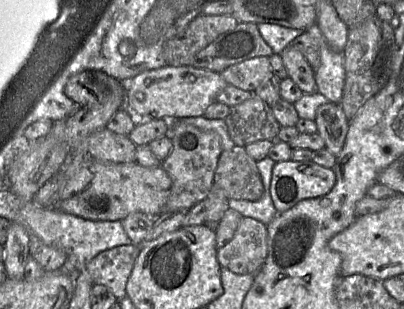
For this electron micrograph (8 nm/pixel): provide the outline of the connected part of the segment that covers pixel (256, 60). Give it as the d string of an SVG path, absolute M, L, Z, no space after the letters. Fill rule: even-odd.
M269 56L254 57L234 64L221 72L227 84L254 92L272 74Z

